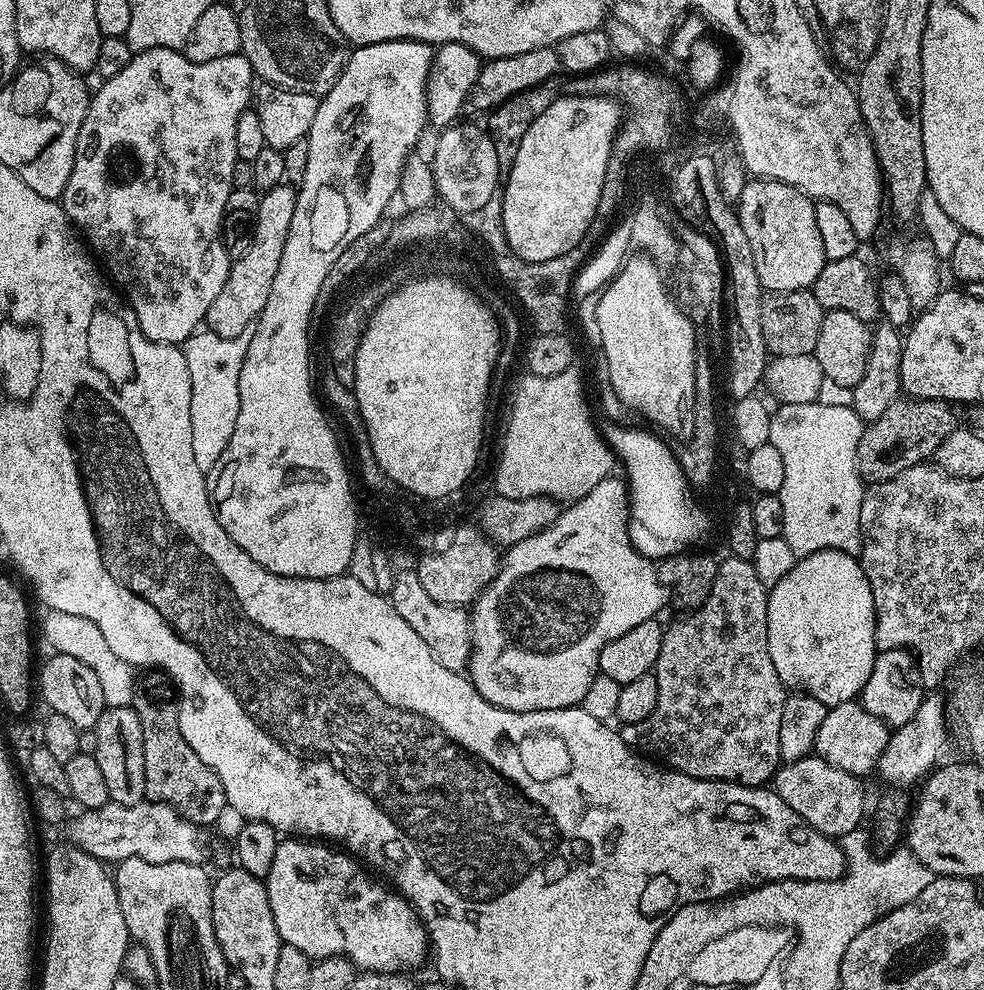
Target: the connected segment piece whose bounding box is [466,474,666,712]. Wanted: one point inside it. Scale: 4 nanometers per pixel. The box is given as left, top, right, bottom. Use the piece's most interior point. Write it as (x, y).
(562, 595)

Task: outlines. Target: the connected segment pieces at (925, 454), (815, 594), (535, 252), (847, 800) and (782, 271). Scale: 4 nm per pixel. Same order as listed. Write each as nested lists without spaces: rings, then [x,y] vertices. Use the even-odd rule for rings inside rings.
[[[901,398],[890,402],[890,406],[882,418],[871,421],[865,427],[862,438],[858,442],[856,451],[856,468],[860,472],[860,479],[865,482],[883,482],[902,474],[902,470],[913,468],[921,462],[928,462],[935,457],[936,451],[950,438],[952,431],[958,427],[956,412],[947,400],[918,400],[915,398]]]
[[[822,550],[809,556],[799,557],[796,565],[770,589],[768,594],[768,609],[766,610],[766,634],[770,662],[774,662],[774,670],[778,670],[778,678],[782,678],[785,689],[810,698],[818,698],[826,707],[833,708],[842,702],[856,700],[860,691],[866,686],[866,678],[870,678],[870,670],[874,670],[876,661],[876,611],[874,610],[874,594],[870,594],[870,582],[866,582],[866,574],[862,570],[859,559],[853,553],[838,550]]]
[[[561,94],[553,104],[546,106],[546,110],[542,110],[542,114],[538,114],[538,118],[534,118],[534,122],[530,122],[530,130],[526,130],[526,135],[522,137],[518,154],[511,168],[507,169],[502,184],[502,222],[506,242],[518,258],[530,263],[546,262],[585,243],[584,235],[592,219],[598,216],[599,195],[602,194],[607,163],[611,158],[612,143],[622,123],[620,110],[621,105],[610,96]]]
[[[815,754],[806,755],[801,760],[781,763],[774,777],[774,791],[782,798],[782,802],[786,802],[786,806],[790,806],[794,814],[798,814],[810,826],[814,826],[814,830],[833,838],[845,836],[850,834],[850,830],[861,827],[860,819],[864,816],[864,788],[860,784],[863,784],[861,777],[846,770],[838,770],[838,766],[830,766],[830,762]]]
[[[752,178],[742,190],[735,209],[750,241],[754,270],[758,270],[758,282],[765,293],[811,289],[826,262],[812,197],[786,182]]]

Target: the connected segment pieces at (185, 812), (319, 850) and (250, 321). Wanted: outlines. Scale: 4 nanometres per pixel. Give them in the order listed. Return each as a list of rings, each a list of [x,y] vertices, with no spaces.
[[[144,694],[132,699],[131,708],[142,722],[142,750],[146,770],[145,797],[154,804],[169,804],[182,818],[192,824],[207,826],[226,812],[228,799],[218,782],[218,774],[190,750],[190,742],[182,738],[180,714],[175,703],[159,704]]]
[[[284,838],[277,843],[274,866],[270,866],[266,883],[270,910],[274,910],[274,926],[278,926],[281,941],[302,950],[313,961],[344,956],[360,972],[400,972],[418,967],[429,955],[430,941],[416,909],[379,879],[371,880],[369,873],[347,851],[335,852],[332,848],[335,847],[304,838]]]
[[[285,182],[260,196],[252,243],[231,261],[226,286],[222,286],[218,298],[210,302],[206,317],[207,331],[225,338],[242,336],[259,320],[260,312],[266,306],[266,298],[270,298],[270,290],[274,286],[274,274],[278,274],[278,262],[282,262],[282,250],[290,234],[290,218],[294,218],[296,194],[297,189]]]

